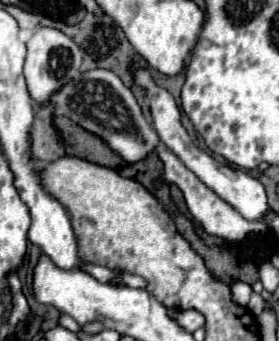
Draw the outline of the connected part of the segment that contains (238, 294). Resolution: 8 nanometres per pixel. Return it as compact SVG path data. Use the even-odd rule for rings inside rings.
M234 281L232 283L232 299L236 299L236 303L240 303L242 307L248 305L250 293L252 293L252 287L248 283L244 283L244 281Z

